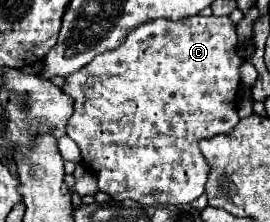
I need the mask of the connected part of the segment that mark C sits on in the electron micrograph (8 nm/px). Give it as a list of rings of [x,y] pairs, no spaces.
[[[191,16],[191,18],[183,18],[183,20],[153,20],[147,22],[139,28],[135,28],[133,32],[129,32],[127,40],[115,48],[113,52],[103,52],[99,56],[95,56],[95,60],[91,64],[87,64],[87,68],[81,68],[79,72],[67,76],[63,92],[69,94],[75,100],[75,112],[69,118],[67,124],[67,136],[71,136],[75,140],[75,144],[81,150],[81,158],[85,162],[87,168],[93,170],[93,174],[97,176],[97,184],[99,190],[109,194],[113,200],[121,202],[125,198],[131,198],[139,204],[191,204],[195,198],[199,198],[205,192],[205,180],[207,180],[207,172],[209,166],[203,158],[203,154],[199,152],[199,140],[201,138],[211,138],[215,134],[225,134],[231,132],[231,128],[239,122],[237,116],[237,92],[239,92],[239,84],[241,84],[241,74],[239,74],[239,66],[243,64],[243,58],[237,56],[237,48],[239,48],[239,40],[237,40],[237,32],[235,32],[235,24],[231,22],[229,16]]]

